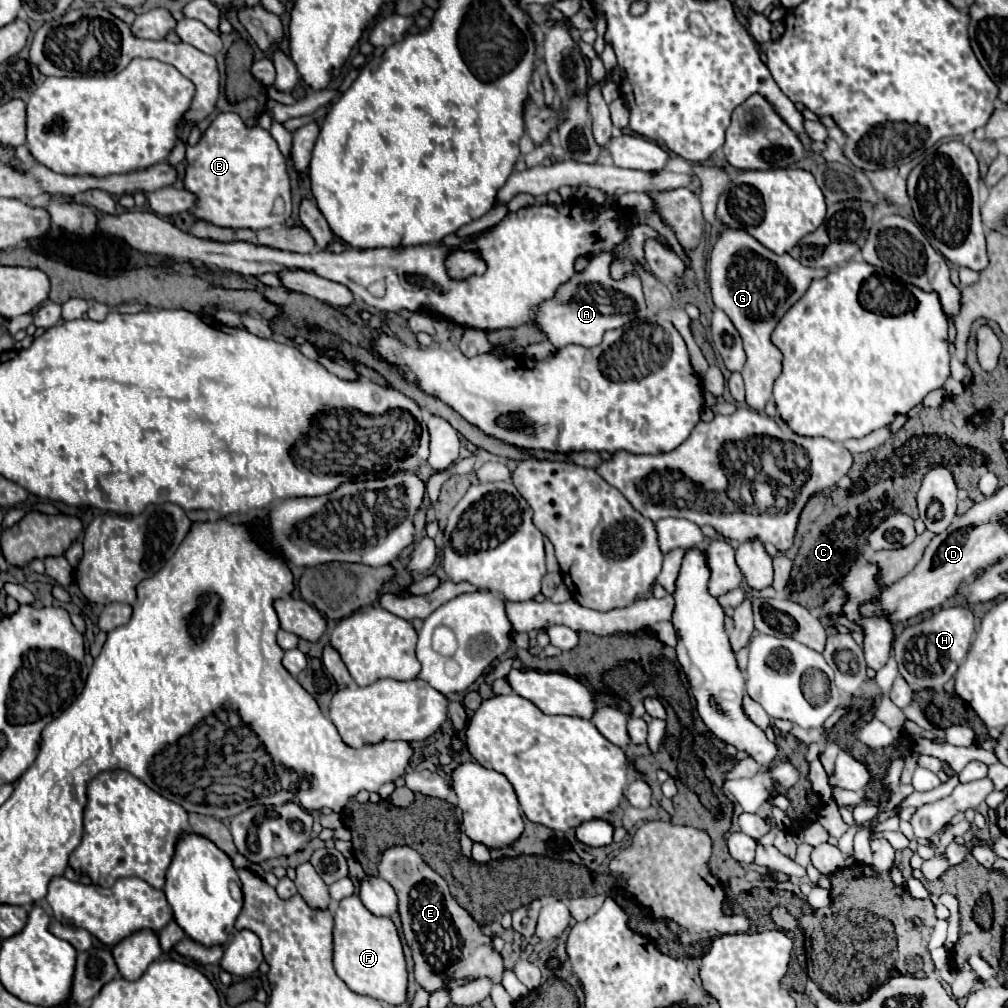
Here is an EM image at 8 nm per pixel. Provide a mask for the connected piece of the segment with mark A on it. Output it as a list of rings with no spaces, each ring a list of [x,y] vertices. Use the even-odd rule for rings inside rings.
[[[598,254],[588,260],[588,268],[574,274],[566,284],[562,284],[552,300],[546,300],[536,310],[536,324],[546,332],[554,348],[564,348],[568,344],[596,346],[600,344],[604,332],[622,328],[624,324],[640,318],[644,320],[648,310],[642,294],[642,284],[636,276],[626,276],[622,280],[612,280],[608,266],[612,262],[610,254]]]

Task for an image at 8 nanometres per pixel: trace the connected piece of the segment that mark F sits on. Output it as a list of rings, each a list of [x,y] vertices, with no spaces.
[[[352,894],[334,906],[334,970],[346,986],[376,998],[388,1006],[400,1006],[408,994],[408,968],[400,936],[390,918],[374,916],[362,900]]]

